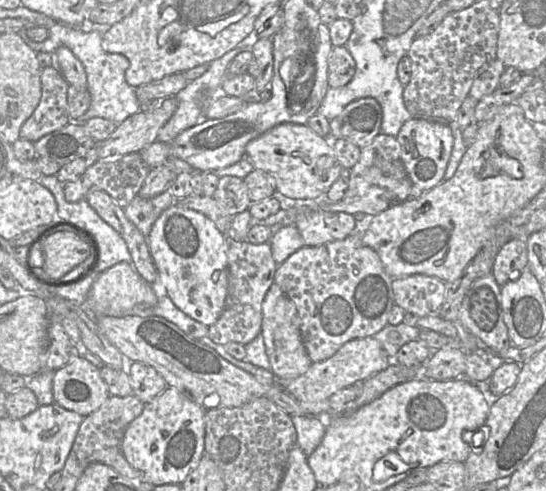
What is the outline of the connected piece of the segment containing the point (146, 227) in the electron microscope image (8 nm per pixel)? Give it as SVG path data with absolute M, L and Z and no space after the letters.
M164 191L151 199L141 198L137 195L123 209L126 217L147 237L154 222L174 202L175 197Z

